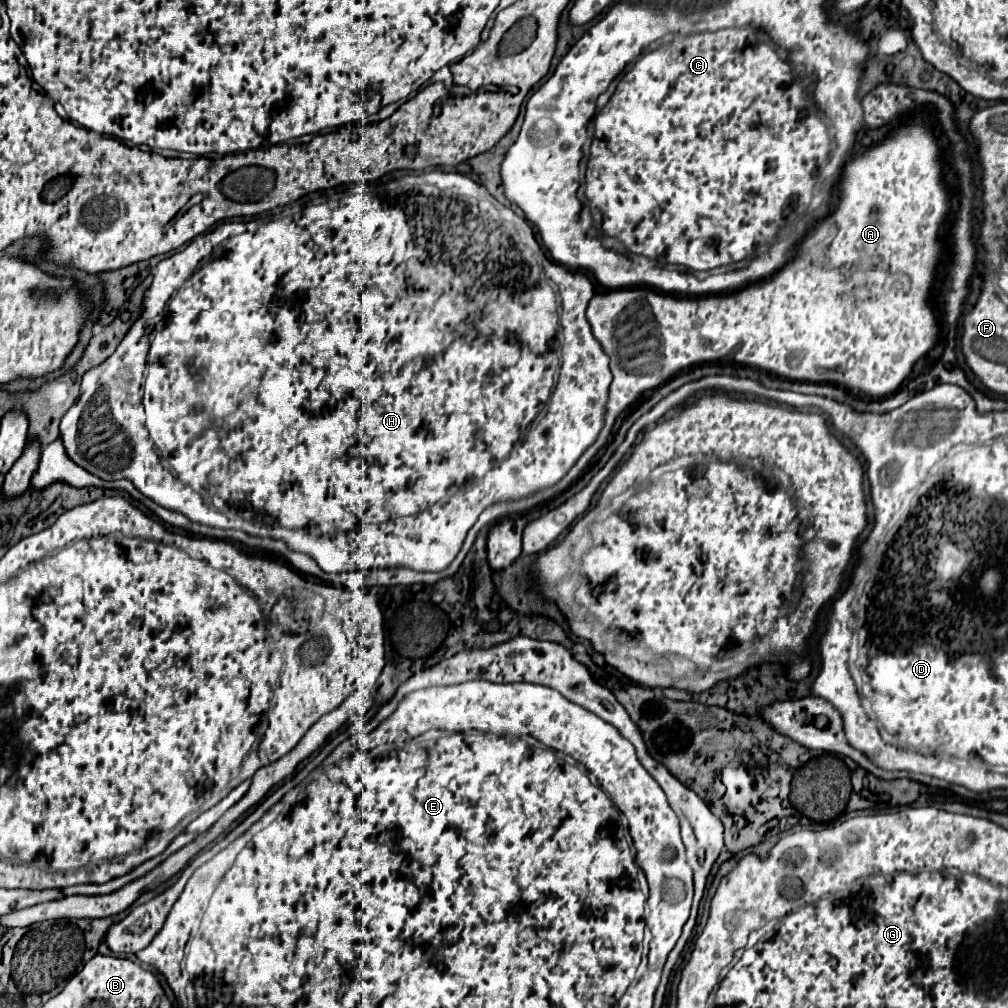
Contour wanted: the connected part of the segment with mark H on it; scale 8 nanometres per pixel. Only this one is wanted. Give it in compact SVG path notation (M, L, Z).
M426 171L426 173L420 173L420 175L404 175L404 177L394 179L390 183L352 185L352 191L344 191L340 195L334 195L332 199L324 199L320 205L306 203L298 213L288 215L288 217L280 217L280 219L272 219L272 221L250 221L247 223L225 221L218 228L214 229L212 233L198 235L182 251L176 251L174 255L162 259L156 265L154 281L152 281L150 289L146 291L142 317L126 333L126 337L118 345L118 349L112 353L112 357L108 357L102 365L90 369L84 375L82 385L80 385L78 401L62 417L60 439L64 441L64 449L66 449L68 457L76 465L86 469L88 473L92 473L92 475L96 475L100 479L106 479L106 481L128 479L146 497L154 499L162 507L168 507L168 509L174 509L174 511L180 511L184 515L188 515L190 521L212 525L212 527L220 527L220 529L242 529L248 535L256 535L256 537L284 539L290 549L300 551L300 553L308 553L312 559L316 559L320 569L324 569L326 573L370 571L370 569L386 569L386 567L410 567L414 571L442 571L442 569L446 569L452 563L452 559L456 557L456 553L460 551L460 547L464 543L464 537L466 537L468 529L476 523L478 515L488 505L504 501L504 499L528 497L528 495L532 495L532 493L536 493L540 489L552 487L556 481L560 481L568 473L568 469L578 461L578 457L584 453L584 449L588 449L588 445L592 445L596 441L596 437L598 437L598 433L600 433L600 429L604 425L608 387L612 383L612 373L610 373L610 367L608 367L610 359L604 353L604 349L600 347L600 343L594 341L590 325L588 325L586 315L584 315L586 307L588 307L588 303L590 303L590 299L594 295L594 285L588 281L586 275L582 275L578 271L570 271L566 267L554 263L554 261L548 261L545 254L541 252L544 251L536 241L529 223L524 218L518 216L512 209L504 207L502 203L498 203L486 191L486 187L478 185L470 177L460 175L460 173L444 173L444 171Z

